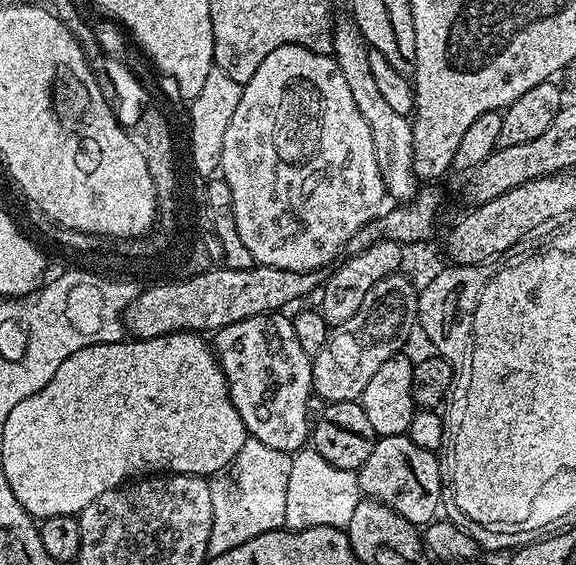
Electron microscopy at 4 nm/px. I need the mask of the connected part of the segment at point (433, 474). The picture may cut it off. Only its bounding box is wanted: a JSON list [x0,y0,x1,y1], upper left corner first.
[359,435,445,527]

